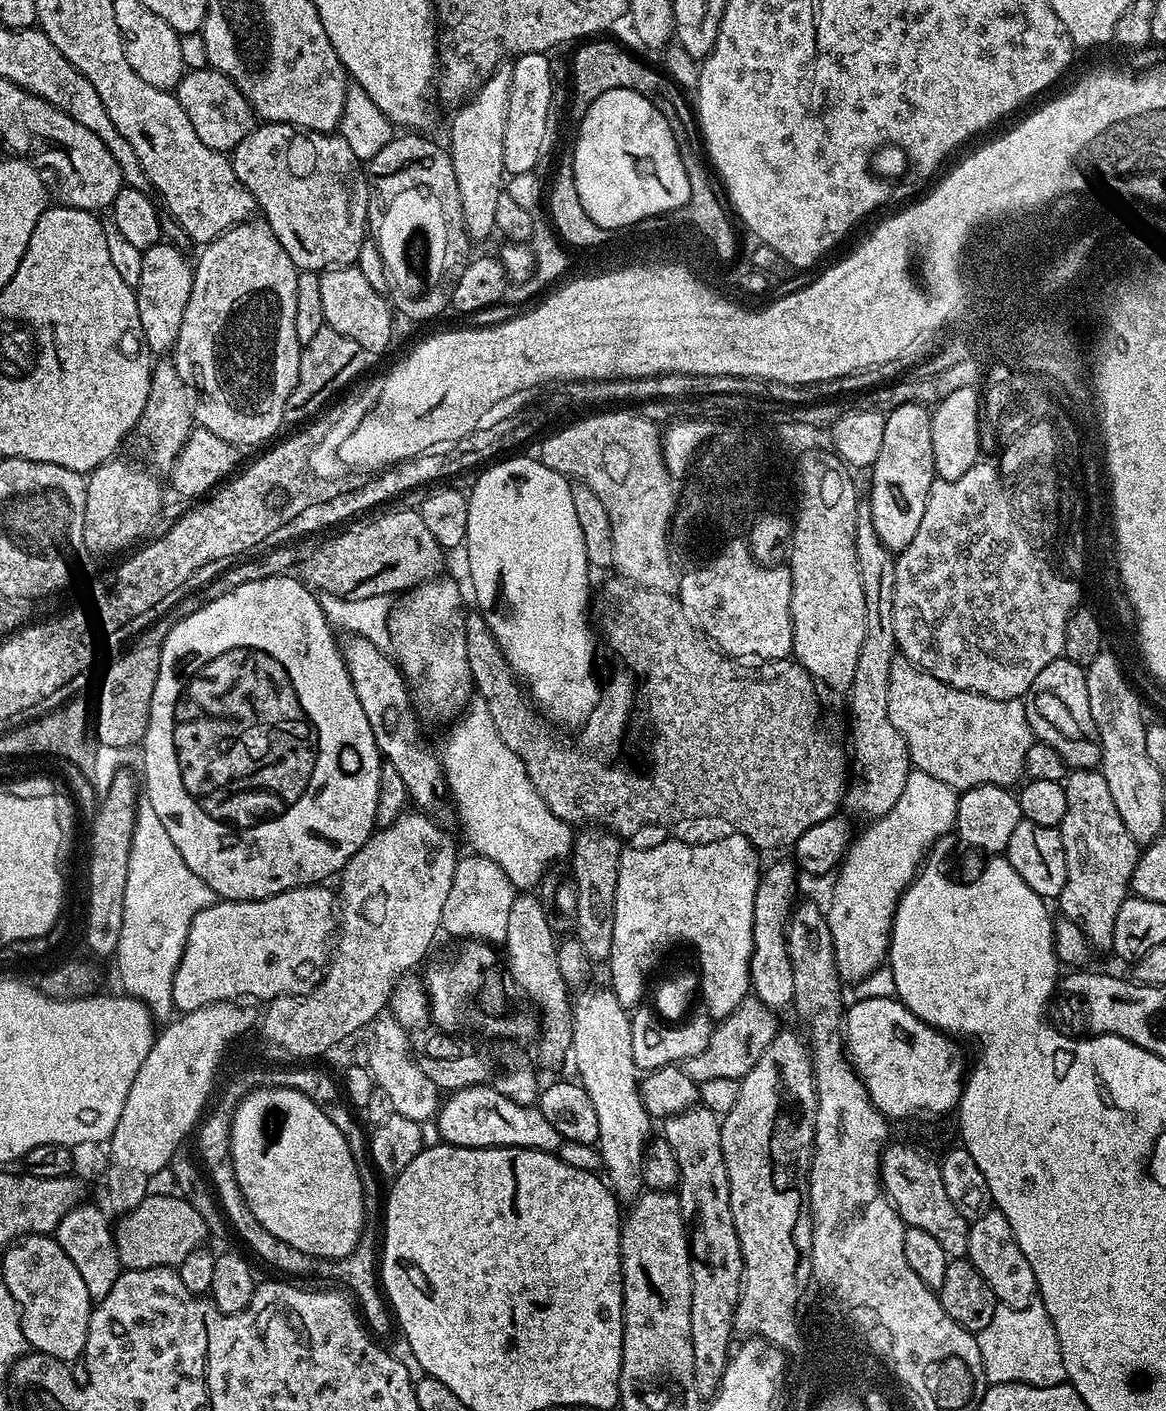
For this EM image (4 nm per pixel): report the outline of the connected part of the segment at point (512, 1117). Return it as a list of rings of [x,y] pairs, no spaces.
[[[491,1083],[463,1088],[443,1101],[435,1119],[443,1143],[456,1148],[536,1148],[556,1154],[562,1143],[558,1130],[546,1122],[539,1107],[518,1105]]]

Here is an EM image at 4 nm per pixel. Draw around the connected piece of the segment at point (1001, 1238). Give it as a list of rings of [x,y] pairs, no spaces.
[[[989,1210],[982,1214],[982,1218],[969,1223],[966,1258],[976,1267],[978,1274],[986,1278],[986,1286],[994,1290],[999,1303],[1014,1310],[1026,1310],[1026,1306],[1030,1306],[1037,1299],[1034,1270],[1030,1270],[1030,1262],[1026,1262],[1026,1254],[1022,1254],[1014,1238],[1014,1230],[1010,1230],[1010,1222],[1006,1222],[1006,1214]]]

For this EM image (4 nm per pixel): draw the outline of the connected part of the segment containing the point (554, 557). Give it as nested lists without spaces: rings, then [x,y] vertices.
[[[512,456],[509,460],[497,459],[489,463],[485,472],[481,471],[477,478],[477,484],[467,493],[468,497],[468,538],[466,549],[468,548],[468,576],[472,579],[472,592],[476,595],[476,604],[479,615],[484,617],[488,628],[494,634],[496,645],[502,650],[502,654],[508,659],[509,666],[516,674],[516,679],[526,689],[533,705],[553,725],[564,728],[579,729],[583,726],[594,706],[598,706],[602,685],[591,674],[588,663],[590,663],[590,650],[597,647],[597,641],[594,636],[594,628],[590,623],[590,592],[588,596],[588,572],[590,565],[586,558],[586,542],[582,542],[582,526],[578,526],[578,517],[574,515],[574,502],[570,499],[570,490],[572,484],[569,477],[560,472],[550,470],[538,458],[532,460],[528,456]]]

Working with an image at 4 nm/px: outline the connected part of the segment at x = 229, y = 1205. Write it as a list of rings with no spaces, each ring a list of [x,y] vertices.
[[[224,1140],[224,1156],[198,1156],[198,1160],[216,1193],[216,1199],[220,1201],[220,1211],[224,1213],[231,1231],[237,1232],[244,1239],[245,1246],[249,1248],[247,1251],[253,1257],[255,1257],[254,1255],[261,1256],[266,1263],[294,1274],[311,1270],[312,1264],[314,1264],[313,1257],[305,1255],[302,1250],[294,1250],[294,1246],[282,1242],[282,1238],[274,1238],[274,1234],[270,1234],[270,1230],[266,1230],[266,1226],[262,1226],[262,1222],[258,1222],[258,1218],[254,1218],[254,1214],[250,1214],[250,1210],[246,1206],[246,1198],[242,1198],[242,1190],[238,1186],[238,1178],[234,1174],[232,1140]]]

